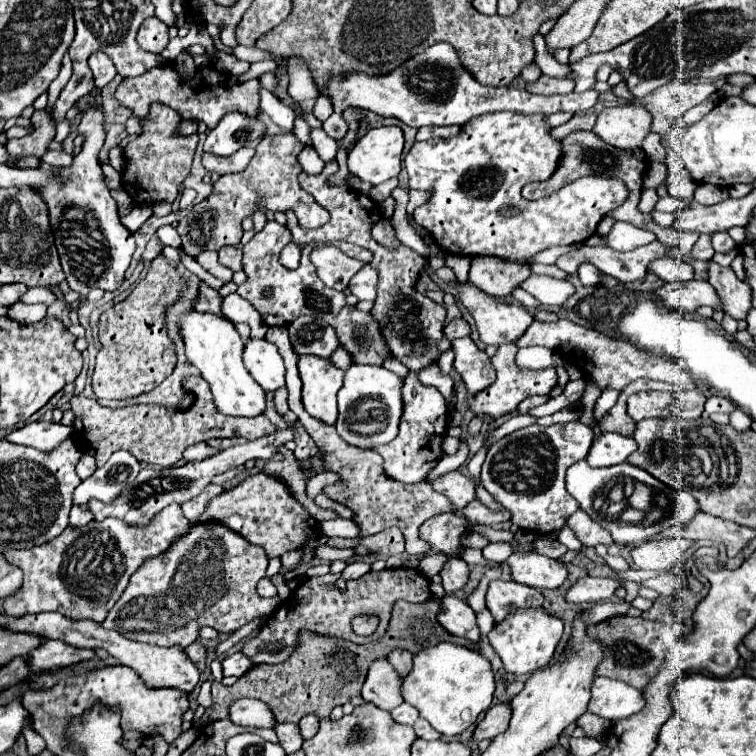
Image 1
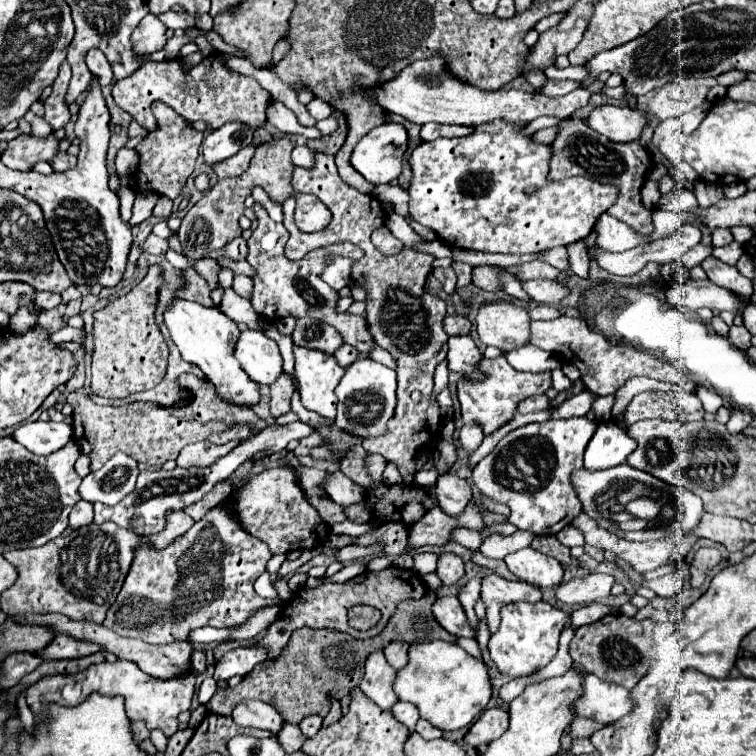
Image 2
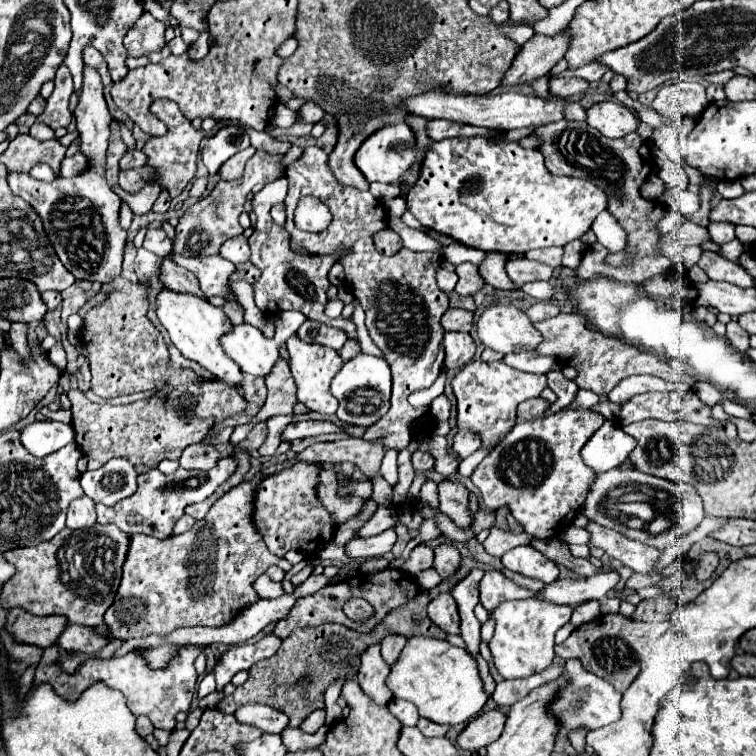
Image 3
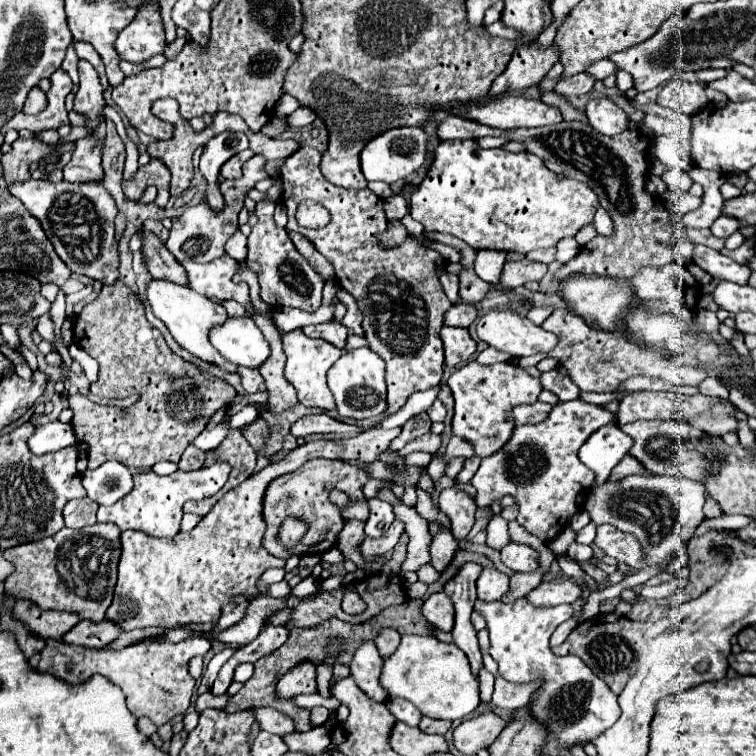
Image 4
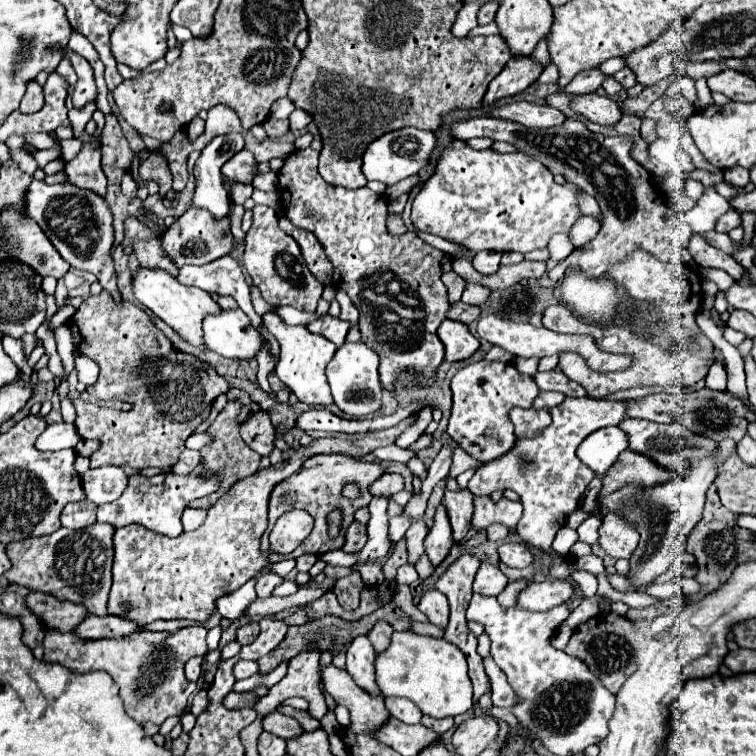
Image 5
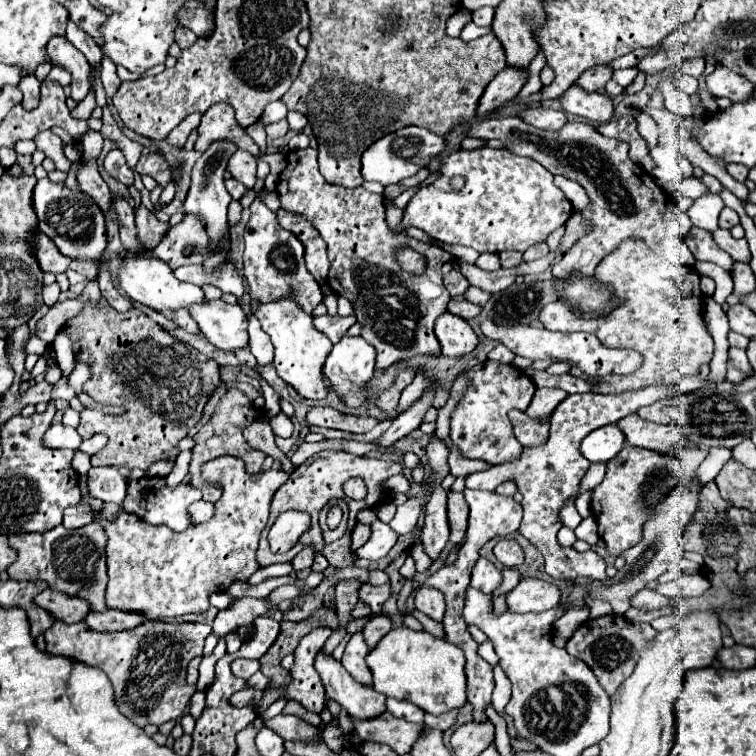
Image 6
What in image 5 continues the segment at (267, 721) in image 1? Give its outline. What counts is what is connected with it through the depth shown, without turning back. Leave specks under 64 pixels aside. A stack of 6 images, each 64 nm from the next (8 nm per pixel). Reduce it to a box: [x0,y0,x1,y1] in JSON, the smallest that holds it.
[262,712,304,740]

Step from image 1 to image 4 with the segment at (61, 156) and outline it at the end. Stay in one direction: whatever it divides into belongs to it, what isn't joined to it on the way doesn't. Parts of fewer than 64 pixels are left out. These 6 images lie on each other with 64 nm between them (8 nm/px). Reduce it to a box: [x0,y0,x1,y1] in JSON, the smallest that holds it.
[64,118,106,182]

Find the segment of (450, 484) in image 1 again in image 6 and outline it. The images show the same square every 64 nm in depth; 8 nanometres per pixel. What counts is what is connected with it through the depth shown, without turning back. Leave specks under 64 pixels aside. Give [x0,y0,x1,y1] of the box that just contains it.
[448,492,468,544]

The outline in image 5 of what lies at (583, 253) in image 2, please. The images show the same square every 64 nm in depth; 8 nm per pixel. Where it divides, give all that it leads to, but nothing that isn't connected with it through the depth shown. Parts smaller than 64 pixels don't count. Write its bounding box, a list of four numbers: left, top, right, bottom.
[548,233,574,260]

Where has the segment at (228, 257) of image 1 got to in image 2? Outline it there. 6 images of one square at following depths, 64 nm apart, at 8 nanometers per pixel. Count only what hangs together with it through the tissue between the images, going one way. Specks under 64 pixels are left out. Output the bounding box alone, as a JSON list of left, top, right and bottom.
[218,258,254,278]

